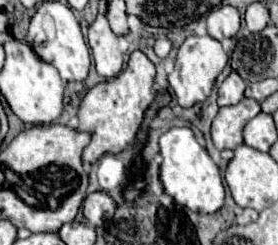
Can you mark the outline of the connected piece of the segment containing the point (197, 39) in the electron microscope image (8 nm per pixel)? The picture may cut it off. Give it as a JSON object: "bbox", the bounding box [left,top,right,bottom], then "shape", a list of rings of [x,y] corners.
{"bbox":[168,36,228,108],"shape":[[[190,36],[190,38],[186,38],[186,42],[178,48],[174,70],[168,76],[168,84],[172,86],[178,104],[182,108],[192,108],[194,104],[204,102],[210,96],[214,82],[226,64],[228,64],[228,56],[226,56],[222,44],[218,40],[214,40],[212,36]]]}

